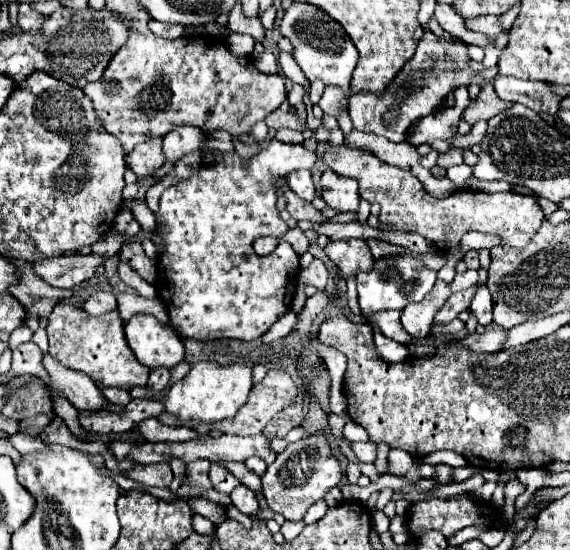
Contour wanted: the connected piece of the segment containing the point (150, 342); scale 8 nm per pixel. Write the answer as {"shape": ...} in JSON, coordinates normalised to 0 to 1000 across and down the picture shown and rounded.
{"shape":[[[237,571],[219,585],[219,611],[240,655],[265,673],[279,665],[304,669],[325,647],[321,618],[311,604],[296,589],[282,589],[272,575]]]}

